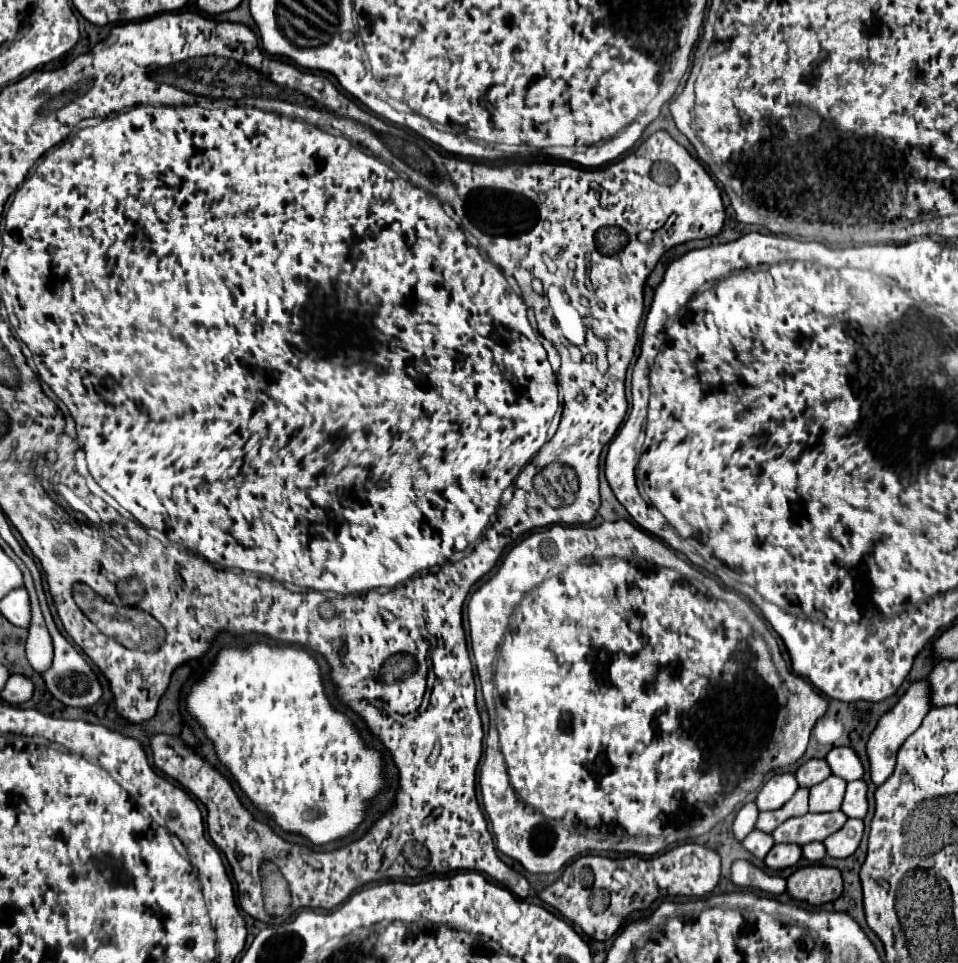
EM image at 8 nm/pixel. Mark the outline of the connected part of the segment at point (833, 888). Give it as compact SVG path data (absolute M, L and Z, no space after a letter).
M805 866L787 878L787 892L793 900L811 906L833 902L843 892L841 872L829 866Z

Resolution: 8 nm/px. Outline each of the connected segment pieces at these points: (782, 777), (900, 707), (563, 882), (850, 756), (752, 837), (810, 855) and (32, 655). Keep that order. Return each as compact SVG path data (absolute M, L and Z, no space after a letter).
M777 774L773 776L757 794L757 810L767 812L767 810L779 810L797 790L797 780L793 774Z
M919 680L915 684L909 686L909 690L897 700L897 704L887 710L875 730L871 732L869 740L867 740L867 758L869 758L869 772L871 772L871 780L875 786L881 786L891 774L893 774L893 768L895 768L895 756L897 756L897 750L899 746L921 726L925 714L931 710L929 706L929 688L927 688L927 682L925 680Z
M679 844L659 858L603 858L581 856L565 868L565 874L543 892L539 898L557 908L561 917L575 922L583 932L599 942L609 940L625 922L625 918L637 910L647 910L659 896L707 896L719 882L721 858L713 850L699 844Z
M833 748L825 756L825 762L827 762L831 774L843 778L845 782L853 782L863 776L861 760L853 748Z
M753 830L741 844L755 858L763 860L767 856L767 852L771 850L771 846L773 846L773 838L771 838L771 834L761 834L761 830Z
M811 842L809 846L803 846L801 850L803 850L803 858L807 858L811 864L819 862L825 856L825 846L819 842Z
M37 596L31 598L31 624L27 628L27 640L25 640L25 654L33 670L43 672L49 668L49 662L53 660L53 644L49 638L49 632L45 628Z

